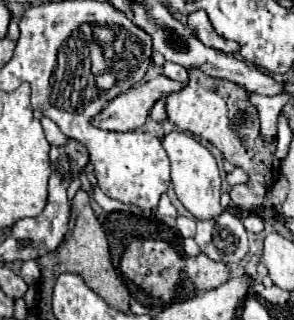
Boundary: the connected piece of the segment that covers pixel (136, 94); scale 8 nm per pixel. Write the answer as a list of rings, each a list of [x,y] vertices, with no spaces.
[[[160,75],[114,97],[90,123],[106,131],[134,131],[144,125],[154,101],[168,97],[178,89],[182,89],[182,83]]]

